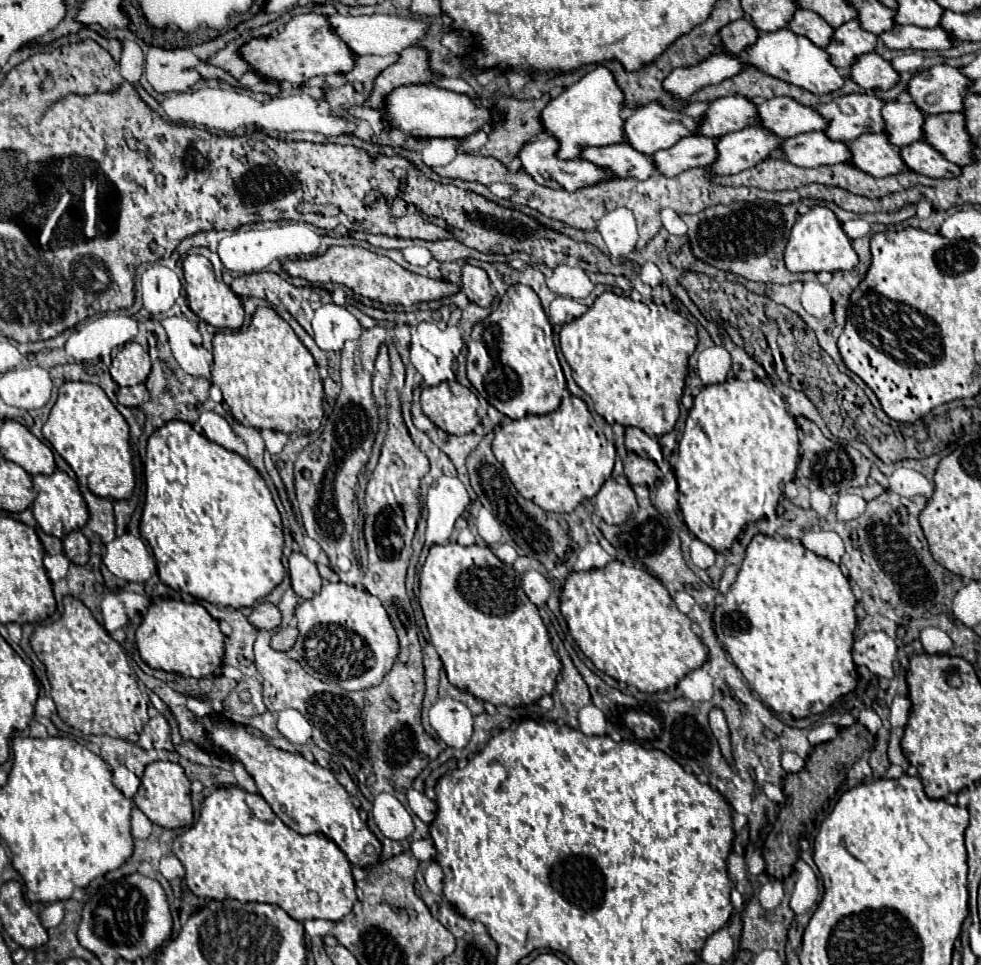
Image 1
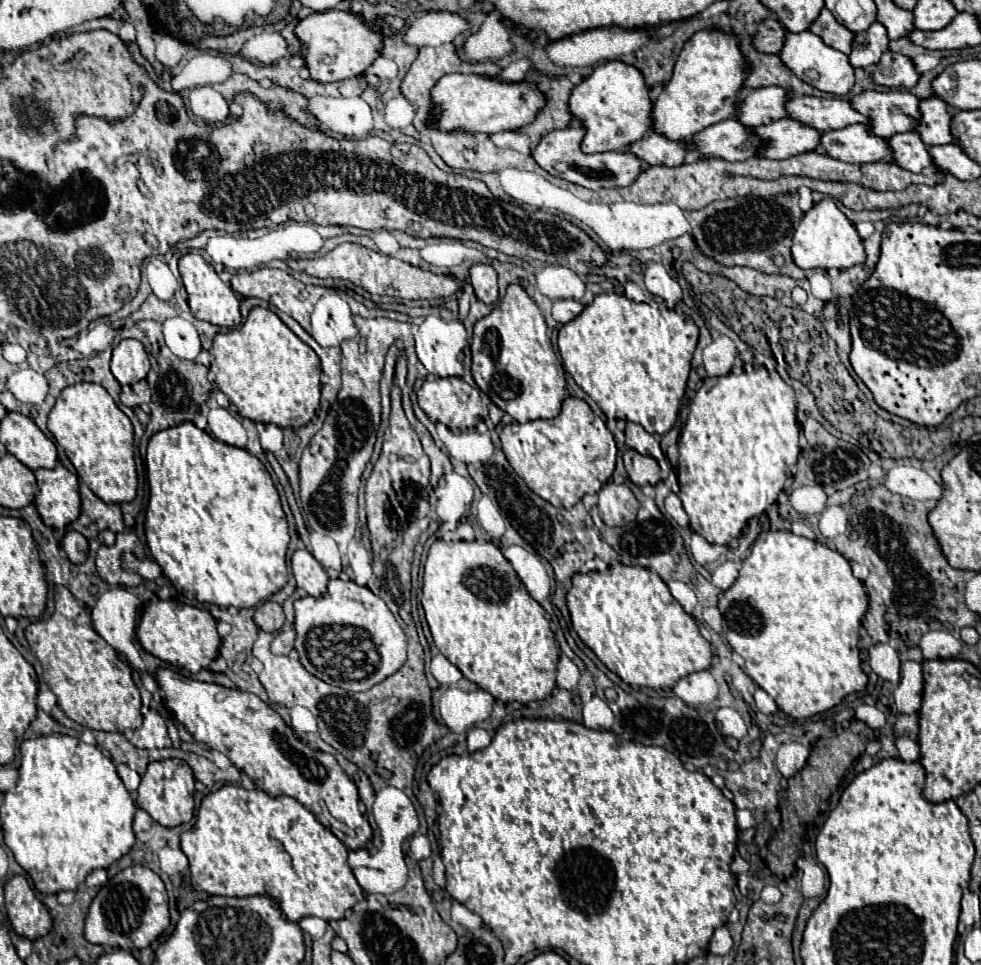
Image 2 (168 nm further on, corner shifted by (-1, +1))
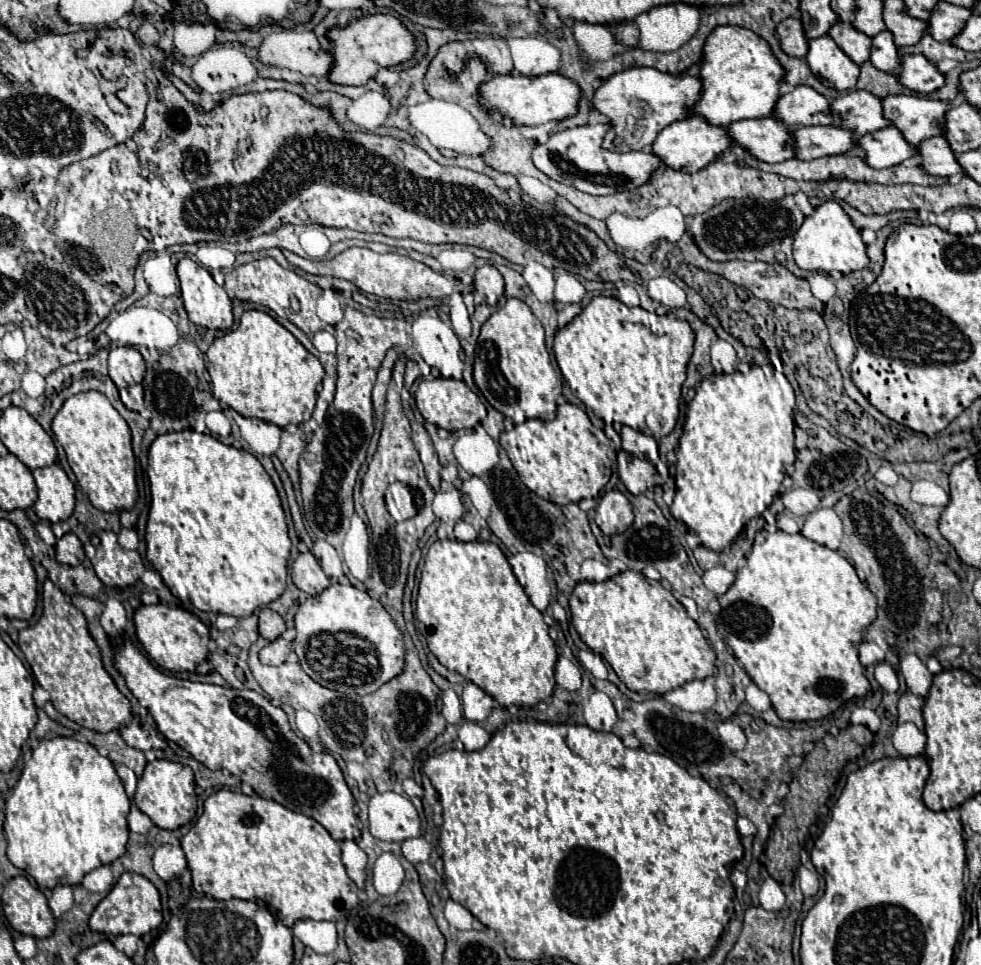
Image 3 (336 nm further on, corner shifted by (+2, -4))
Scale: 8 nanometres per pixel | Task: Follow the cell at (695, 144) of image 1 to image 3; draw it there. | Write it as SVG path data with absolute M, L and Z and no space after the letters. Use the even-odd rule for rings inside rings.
M764 117L764 119L748 119L748 121L738 121L728 127L730 135L734 141L742 147L748 149L754 157L766 163L780 163L786 159L794 159L794 139L790 139L790 129L776 117Z

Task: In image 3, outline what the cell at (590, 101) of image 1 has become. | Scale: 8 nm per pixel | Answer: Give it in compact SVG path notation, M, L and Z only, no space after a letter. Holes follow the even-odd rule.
M634 67L612 75L594 93L594 107L612 119L612 129L604 137L604 149L650 151L664 127L694 115L694 105L700 97L702 81L696 75L670 75L650 67Z

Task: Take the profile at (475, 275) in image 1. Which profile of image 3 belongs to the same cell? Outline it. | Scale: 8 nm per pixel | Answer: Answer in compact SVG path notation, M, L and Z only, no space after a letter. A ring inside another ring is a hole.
M486 263L476 271L474 293L486 305L492 305L492 307L498 305L500 297L504 295L504 277L500 275L500 271L494 265Z

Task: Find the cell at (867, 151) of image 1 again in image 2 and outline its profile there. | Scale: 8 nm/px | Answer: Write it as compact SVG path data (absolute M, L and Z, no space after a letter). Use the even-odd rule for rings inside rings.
M895 134L889 138L889 146L893 146L893 162L909 172L921 172L927 166L933 166L927 146L919 140L919 134Z

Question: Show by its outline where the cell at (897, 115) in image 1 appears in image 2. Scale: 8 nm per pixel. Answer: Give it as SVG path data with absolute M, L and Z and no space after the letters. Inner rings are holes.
M937 96L921 100L921 126L917 126L917 134L921 134L921 140L927 146L933 144L949 144L953 142L949 122L951 122L949 108L943 100Z

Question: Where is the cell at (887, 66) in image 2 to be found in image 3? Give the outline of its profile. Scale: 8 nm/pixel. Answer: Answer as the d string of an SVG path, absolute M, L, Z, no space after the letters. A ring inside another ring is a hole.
M924 55L904 57L898 79L904 87L908 87L916 93L932 93L944 85L944 75Z

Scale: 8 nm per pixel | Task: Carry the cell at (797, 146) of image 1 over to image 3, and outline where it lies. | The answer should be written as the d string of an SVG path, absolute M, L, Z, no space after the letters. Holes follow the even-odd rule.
M894 125L858 137L858 147L864 151L866 163L874 169L900 165L902 161L918 155L918 147L908 143Z

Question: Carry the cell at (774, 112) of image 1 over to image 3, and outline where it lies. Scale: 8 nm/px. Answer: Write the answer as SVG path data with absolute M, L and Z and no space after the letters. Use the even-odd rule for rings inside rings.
M856 89L832 101L830 109L836 117L836 125L850 127L858 135L866 135L890 125L890 119L884 117L882 101L884 97L880 95Z

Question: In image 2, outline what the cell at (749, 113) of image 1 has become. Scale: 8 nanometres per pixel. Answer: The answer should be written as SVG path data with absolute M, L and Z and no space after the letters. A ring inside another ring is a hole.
M779 86L755 88L741 100L741 110L737 110L735 118L749 128L775 122L787 116L785 98L787 98L787 92Z

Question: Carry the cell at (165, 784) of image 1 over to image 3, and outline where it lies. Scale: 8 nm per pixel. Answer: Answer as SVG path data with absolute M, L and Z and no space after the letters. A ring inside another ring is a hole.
M156 759L148 763L144 775L138 779L134 803L142 813L146 813L152 819L156 827L180 829L182 825L190 823L190 819L196 815L196 793L194 793L192 769L188 765L168 761L168 759Z

